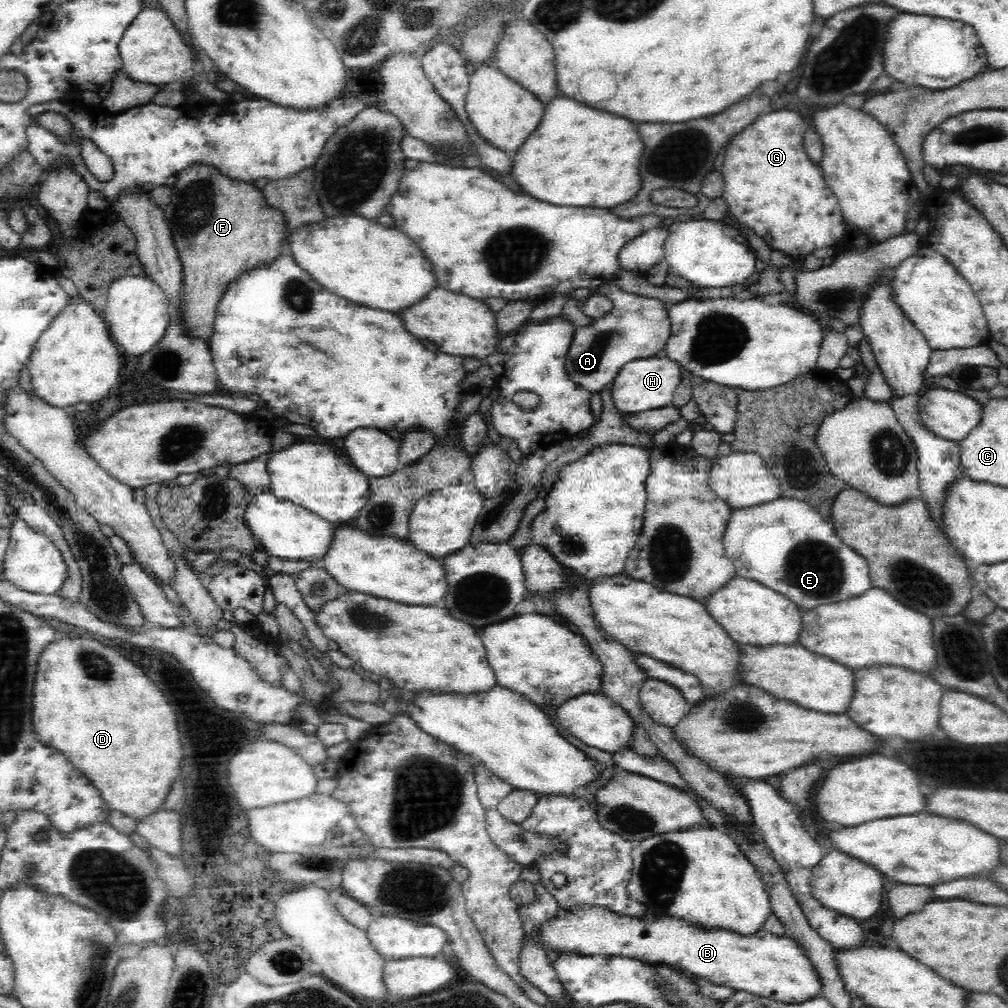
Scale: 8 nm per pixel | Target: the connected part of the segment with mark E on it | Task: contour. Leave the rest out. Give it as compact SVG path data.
M776 498L756 506L731 509L723 532L725 555L732 561L735 574L752 578L769 586L772 590L785 594L795 602L800 610L814 608L820 604L838 602L844 598L854 598L868 590L868 566L862 556L836 536L832 520L824 520L822 514L812 510L806 502L794 498Z

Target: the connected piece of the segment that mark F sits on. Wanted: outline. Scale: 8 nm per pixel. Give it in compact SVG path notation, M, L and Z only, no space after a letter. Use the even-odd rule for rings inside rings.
M190 162L180 170L170 202L166 203L163 211L184 266L184 286L190 299L185 318L194 333L208 342L214 309L225 286L251 268L271 264L282 253L284 240L289 234L286 215L278 207L269 205L262 189L256 187L254 181L232 178L211 162Z

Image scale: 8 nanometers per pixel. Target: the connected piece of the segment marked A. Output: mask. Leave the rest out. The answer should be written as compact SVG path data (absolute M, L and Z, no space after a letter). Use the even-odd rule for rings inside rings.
M613 282L602 284L595 294L608 298L614 306L604 318L595 319L593 325L574 330L564 364L570 380L589 393L598 393L611 383L626 362L654 357L665 348L671 334L667 307L660 300L626 293Z

